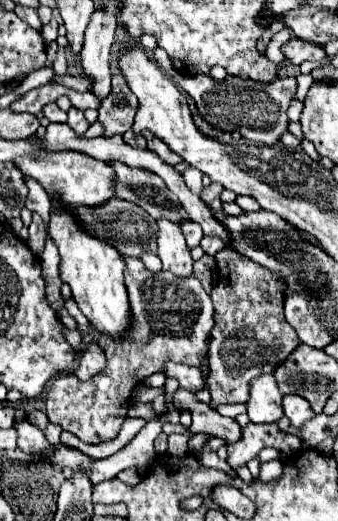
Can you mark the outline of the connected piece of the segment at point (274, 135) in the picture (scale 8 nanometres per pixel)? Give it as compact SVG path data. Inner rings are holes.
M156 47L152 51L152 59L156 61L156 65L160 69L164 69L164 73L176 83L180 85L198 105L198 111L204 115L204 119L224 131L240 131L242 137L246 137L252 143L260 143L260 145L276 145L280 143L280 137L288 131L288 107L290 101L296 99L296 77L280 77L276 79L276 85L270 83L256 83L256 81L244 81L240 77L226 77L224 81L214 81L210 75L182 75L178 73L172 63L170 57L160 55L164 53L164 49Z

